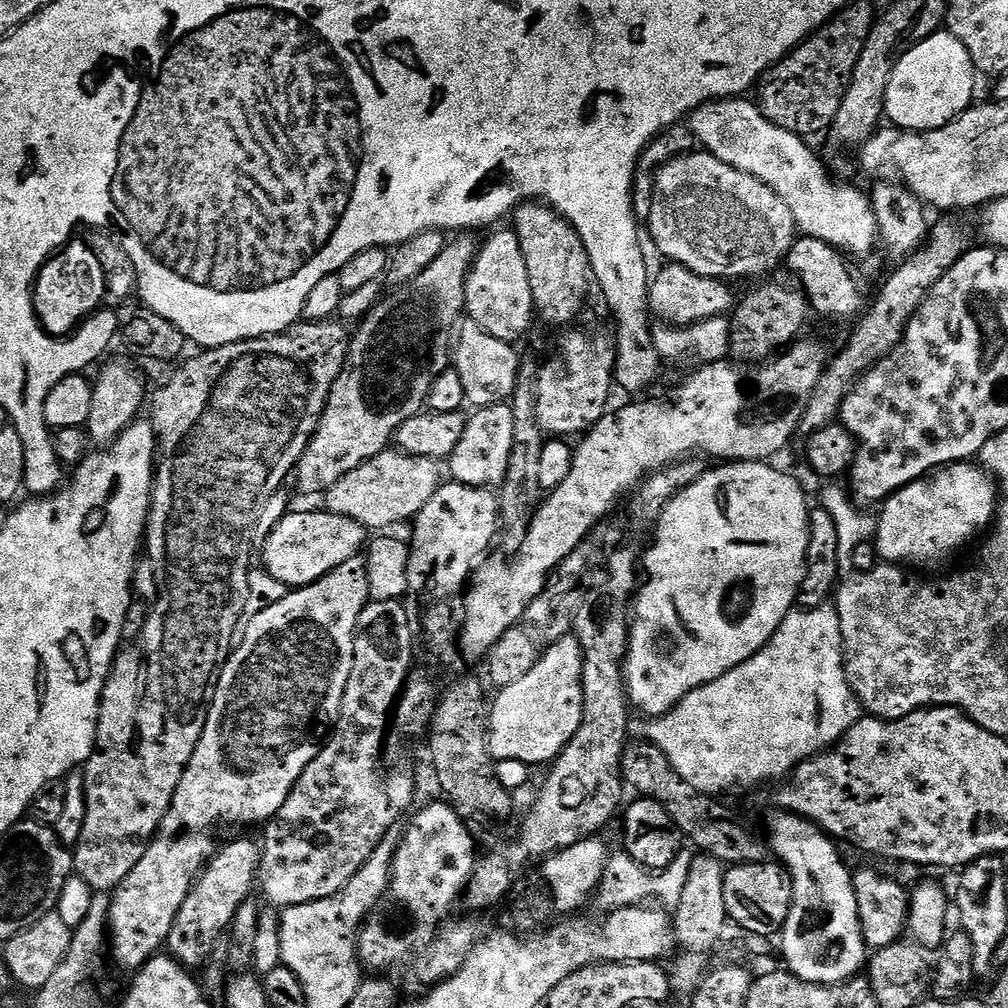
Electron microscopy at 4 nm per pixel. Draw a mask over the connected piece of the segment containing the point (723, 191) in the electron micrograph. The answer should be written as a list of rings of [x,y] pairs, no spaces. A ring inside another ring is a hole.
[[[703,150],[679,156],[656,172],[654,198],[646,228],[652,231],[652,240],[665,256],[665,261],[713,278],[760,276],[763,272],[772,272],[787,261],[788,252],[798,239],[790,206],[786,206],[770,186],[758,182],[758,178],[750,174],[742,174],[742,170],[734,170],[734,166],[726,166],[726,162]]]

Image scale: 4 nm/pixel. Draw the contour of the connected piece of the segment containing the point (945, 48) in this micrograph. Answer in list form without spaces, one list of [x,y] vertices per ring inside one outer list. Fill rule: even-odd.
[[[939,30],[910,49],[894,66],[890,86],[886,86],[885,117],[909,132],[929,132],[946,126],[973,103],[976,80],[978,73],[970,54],[966,54],[966,46],[946,30]]]

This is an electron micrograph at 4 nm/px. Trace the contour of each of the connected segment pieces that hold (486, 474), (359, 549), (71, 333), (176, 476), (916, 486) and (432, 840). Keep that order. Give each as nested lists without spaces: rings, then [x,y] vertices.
[[[507,403],[489,404],[486,408],[473,411],[464,432],[462,442],[446,461],[452,471],[451,479],[458,484],[475,488],[499,489],[510,466],[510,450],[514,450],[514,414]]]
[[[327,510],[320,512],[289,511],[287,516],[274,526],[274,530],[262,542],[264,563],[262,568],[288,590],[304,588],[321,580],[333,572],[342,562],[361,555],[366,548],[366,529],[364,525],[354,522],[354,518],[342,518]]]
[[[89,223],[86,224],[82,236],[76,236],[76,238],[72,236],[72,240],[68,240],[64,258],[44,258],[37,262],[35,271],[31,271],[29,280],[29,289],[32,293],[30,307],[37,327],[46,338],[52,339],[52,343],[69,344],[78,335],[81,326],[90,318],[98,318],[98,314],[106,314],[110,311],[108,299],[116,292],[116,280],[108,276],[104,267],[122,260],[119,243],[118,230],[109,224]]]
[[[304,322],[299,325],[300,332],[293,331],[291,334],[269,336],[258,340],[243,340],[201,351],[199,353],[201,356],[196,356],[193,360],[185,359],[179,365],[181,368],[173,374],[172,381],[156,397],[155,395],[151,397],[150,423],[156,431],[158,459],[152,485],[152,505],[148,511],[146,556],[155,564],[159,592],[156,602],[151,605],[141,636],[127,646],[121,647],[116,653],[116,660],[112,663],[112,669],[100,699],[96,751],[82,768],[86,794],[86,826],[82,826],[82,838],[78,838],[74,849],[74,872],[82,878],[82,882],[86,882],[86,886],[92,888],[93,893],[115,892],[118,885],[126,878],[126,874],[130,874],[130,870],[134,870],[134,866],[142,862],[142,854],[146,854],[148,843],[156,837],[162,818],[166,818],[174,802],[178,782],[182,782],[182,774],[186,774],[186,766],[190,758],[194,758],[194,750],[202,738],[202,730],[206,726],[206,718],[220,681],[220,675],[228,657],[234,651],[232,639],[235,628],[246,606],[248,573],[254,564],[252,563],[252,544],[254,545],[258,518],[266,502],[270,502],[270,494],[281,491],[285,487],[284,479],[287,476],[289,479],[295,473],[296,465],[300,463],[302,454],[307,450],[308,443],[311,442],[316,427],[320,424],[320,415],[328,404],[332,387],[344,372],[345,364],[348,363],[350,332],[343,328],[345,327],[343,323],[332,323],[336,322]]]
[[[976,462],[950,464],[925,476],[923,480],[908,484],[883,501],[879,509],[881,512],[878,512],[874,537],[879,559],[893,566],[942,563],[951,552],[966,547],[980,531],[983,533],[995,521],[998,511],[996,496],[998,497],[997,481]]]
[[[439,803],[430,804],[418,813],[408,833],[403,833],[396,857],[392,859],[392,875],[382,906],[365,920],[358,937],[358,959],[365,969],[373,968],[376,974],[391,974],[397,981],[405,980],[419,990],[431,989],[454,975],[466,962],[478,940],[476,928],[468,920],[448,920],[440,928],[440,923],[451,914],[452,907],[461,903],[472,875],[476,873],[478,841],[470,834],[462,818],[458,818],[451,804]]]

